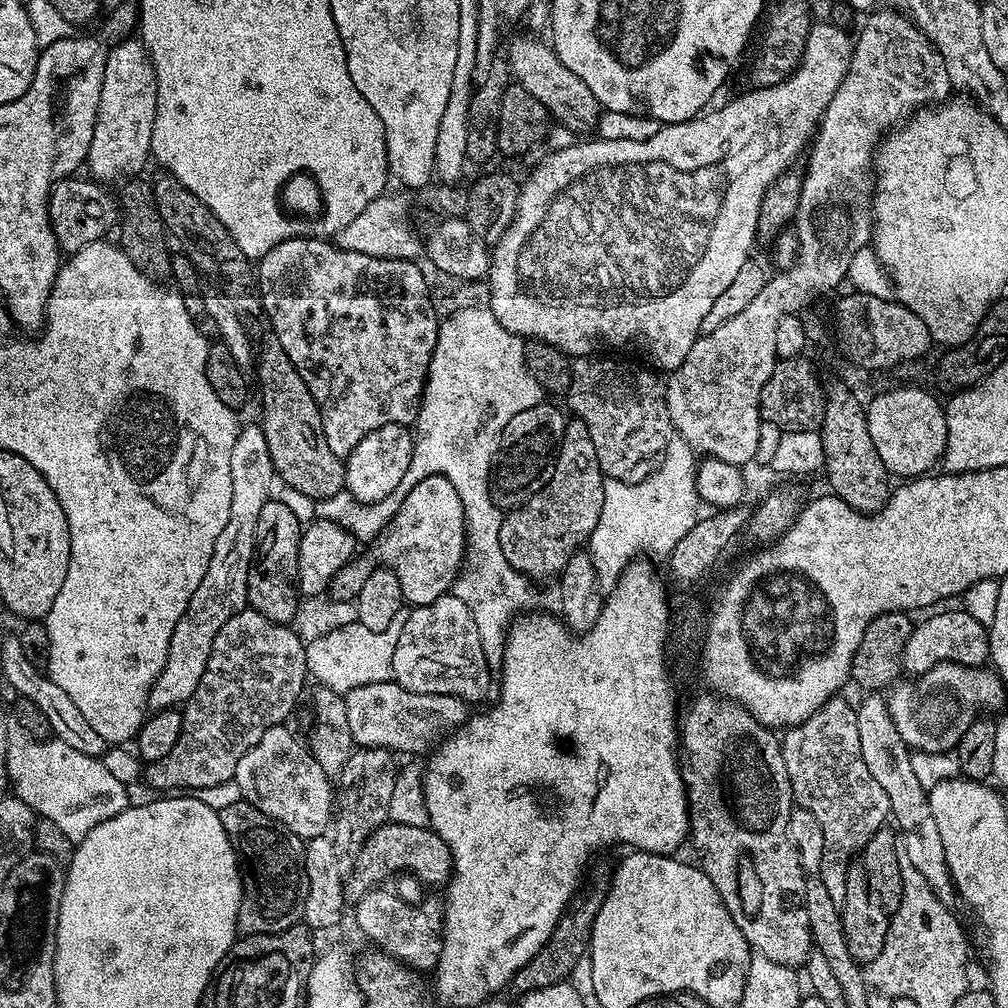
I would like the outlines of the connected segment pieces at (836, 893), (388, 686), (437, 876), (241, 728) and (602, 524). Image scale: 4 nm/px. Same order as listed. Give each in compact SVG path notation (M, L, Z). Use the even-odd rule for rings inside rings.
M840 694L833 696L817 712L810 714L810 718L791 725L782 736L786 774L790 778L793 801L799 807L810 810L810 814L818 818L818 826L822 826L824 849L818 878L826 882L830 899L839 908L843 908L846 902L846 874L850 870L850 862L866 846L866 842L874 838L876 831L885 827L890 816L886 790L882 790L882 785L870 775L862 759L862 746L858 742L858 718L853 701L843 700L842 697Z
M393 679L360 685L343 693L343 697L353 745L361 748L387 748L396 754L427 753L438 738L456 731L468 721L470 715L469 701L446 694L411 692Z
M391 822L383 824L378 830L374 830L374 834L370 834L352 864L352 871L345 875L345 901L360 900L367 892L379 889L387 876L392 876L403 868L408 872L416 872L417 878L424 884L444 886L452 874L452 855L446 842L442 842L442 838L438 838L438 834L428 828L402 826Z
M251 606L242 609L238 614L234 614L234 618L230 618L230 622L226 622L226 626L222 626L222 630L218 630L218 638L214 638L214 646L210 650L210 662L206 662L206 670L202 674L202 678L198 682L198 690L194 690L194 694L189 698L188 703L183 705L182 715L180 718L180 733L178 734L178 742L174 742L174 750L170 750L170 754L166 754L166 758L158 758L151 761L143 769L142 776L152 788L157 788L157 793L172 794L177 790L200 790L196 788L216 788L219 784L224 784L235 777L238 770L238 762L242 762L242 754L246 754L246 750L250 750L258 742L258 738L262 738L262 734L266 734L266 730L281 727L285 723L284 720L296 708L296 703L300 700L300 691L304 688L304 680L309 679L305 648L305 641L300 641L300 636L287 624L275 624L270 622L270 618L266 618L262 614L258 614Z
M673 438L668 442L660 467L642 482L627 484L605 479L602 514L586 545L601 589L613 588L629 564L645 554L668 558L678 542L690 533L702 512L696 488L697 465L692 447L684 440Z

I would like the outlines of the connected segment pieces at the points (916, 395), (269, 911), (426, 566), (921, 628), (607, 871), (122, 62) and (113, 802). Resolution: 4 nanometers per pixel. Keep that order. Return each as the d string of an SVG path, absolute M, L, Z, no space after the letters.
M892 388L889 392L880 392L872 401L867 401L866 411L870 426L870 442L878 450L878 458L887 466L893 477L915 478L931 473L932 468L941 463L946 446L946 422L948 414L943 403L940 404L924 388Z
M235 798L225 808L219 809L222 830L230 838L240 863L242 898L238 906L237 929L244 936L261 936L284 932L301 923L308 879L306 878L305 841L286 826L271 820L262 810L243 798Z
M444 476L422 478L418 486L414 486L405 496L401 508L394 514L384 531L371 545L372 556L377 565L389 568L398 578L402 586L402 594L409 605L429 604L445 595L455 582L460 566L464 563L466 541L464 539L464 511L462 498L458 498L458 490L450 486Z
M963 608L946 610L926 617L922 622L913 625L910 638L907 639L903 650L903 669L912 676L928 672L935 665L945 661L954 661L956 664L981 667L991 657L987 625L978 622Z
M593 863L587 869L587 883L573 896L572 903L568 905L568 909L564 911L562 918L554 926L554 930L548 941L542 946L542 950L538 950L538 954L534 954L534 958L530 958L530 962L526 962L526 966L522 966L522 970L518 970L514 974L510 988L511 991L516 991L517 997L522 997L528 992L545 988L551 984L567 981L571 977L568 975L579 966L580 959L583 956L585 959L592 943L594 918L598 918L598 910L602 910L602 902L606 902L608 885L612 883L614 871L611 863L609 865L595 864Z
M125 38L113 43L107 49L104 77L102 78L102 98L98 102L96 121L94 122L94 138L90 138L90 150L86 168L89 168L91 179L96 182L104 180L123 181L135 177L150 160L152 150L152 131L156 125L156 71L152 65L152 57L148 49L136 38Z
M13 719L8 721L6 730L6 770L8 771L8 782L11 791L22 802L26 802L33 810L33 813L39 814L43 819L56 823L66 838L75 846L94 830L94 826L102 826L106 818L114 818L114 814L122 814L130 806L128 800L129 789L110 770L106 770L103 759L82 754L82 750L74 750L74 746L66 746L66 742L55 738L47 740L36 740L18 722Z

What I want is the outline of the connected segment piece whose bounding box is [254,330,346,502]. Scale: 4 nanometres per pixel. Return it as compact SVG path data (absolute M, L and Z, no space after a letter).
M264 330L260 340L258 336L255 341L254 360L257 364L254 372L260 378L260 392L264 395L262 427L266 434L266 446L270 450L270 458L276 476L284 479L294 491L301 492L304 496L313 496L313 501L317 502L332 496L339 497L346 488L344 482L345 461L338 454L334 454L334 450L330 450L330 446L326 446L326 438L322 430L324 421L322 414L310 394L306 382L302 382L302 374L298 374L294 362L290 362L290 358L286 354L286 350L282 350L282 342L278 342L278 338L271 330Z

